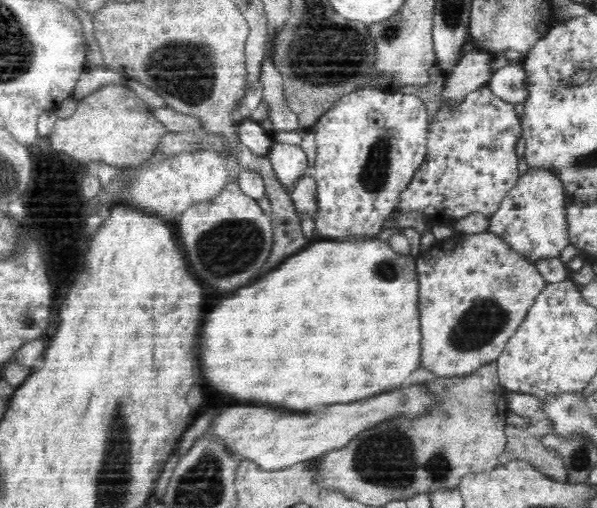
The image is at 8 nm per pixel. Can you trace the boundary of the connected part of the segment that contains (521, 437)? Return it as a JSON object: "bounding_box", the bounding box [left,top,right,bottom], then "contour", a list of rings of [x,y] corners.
{"bounding_box":[499,417,569,483],"contour":[[[542,417],[524,428],[513,425],[505,426],[507,444],[499,456],[500,465],[513,460],[528,461],[535,470],[555,482],[569,483],[564,461],[554,449],[542,445],[542,438],[550,434],[551,424]]]}

